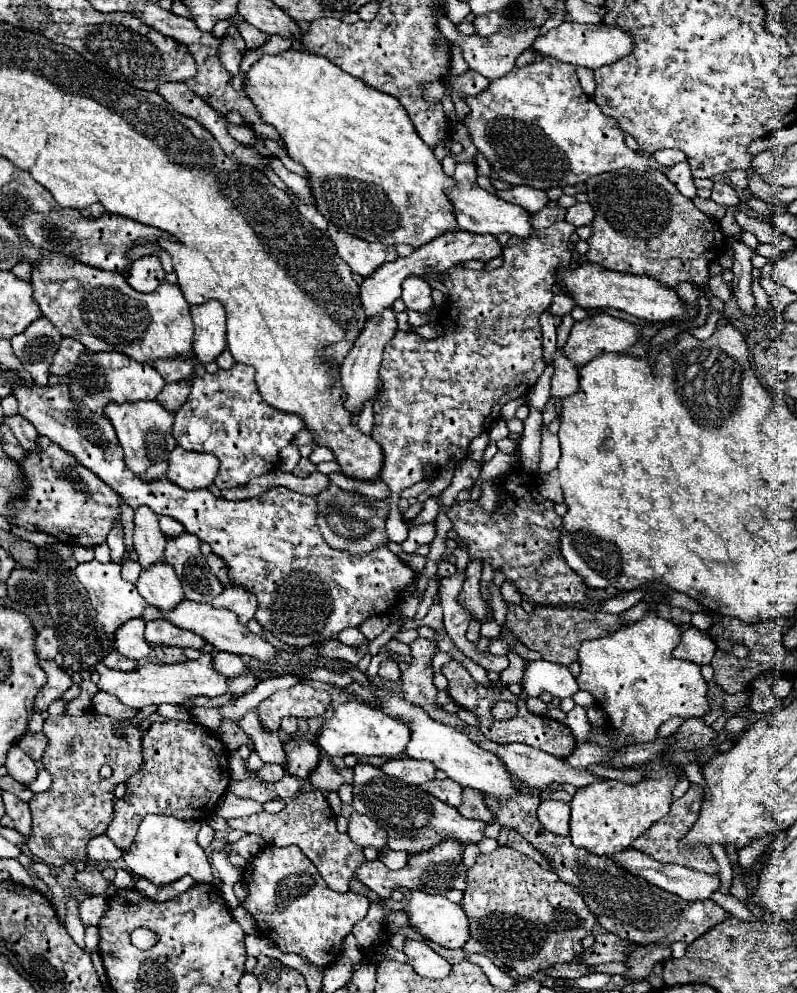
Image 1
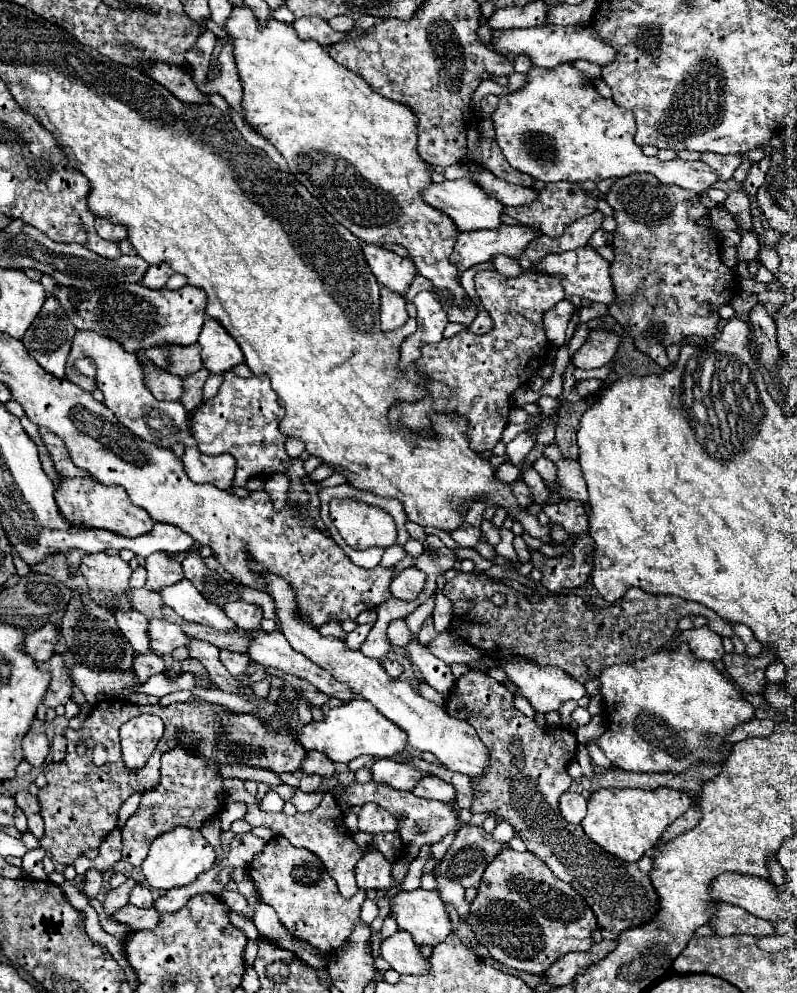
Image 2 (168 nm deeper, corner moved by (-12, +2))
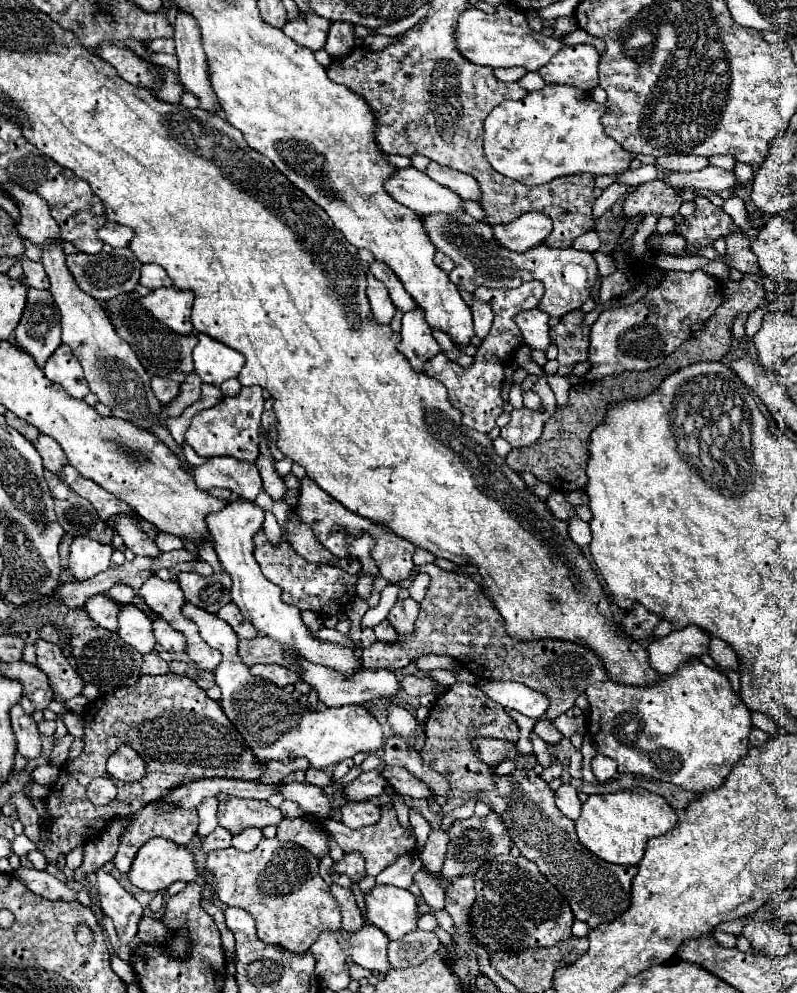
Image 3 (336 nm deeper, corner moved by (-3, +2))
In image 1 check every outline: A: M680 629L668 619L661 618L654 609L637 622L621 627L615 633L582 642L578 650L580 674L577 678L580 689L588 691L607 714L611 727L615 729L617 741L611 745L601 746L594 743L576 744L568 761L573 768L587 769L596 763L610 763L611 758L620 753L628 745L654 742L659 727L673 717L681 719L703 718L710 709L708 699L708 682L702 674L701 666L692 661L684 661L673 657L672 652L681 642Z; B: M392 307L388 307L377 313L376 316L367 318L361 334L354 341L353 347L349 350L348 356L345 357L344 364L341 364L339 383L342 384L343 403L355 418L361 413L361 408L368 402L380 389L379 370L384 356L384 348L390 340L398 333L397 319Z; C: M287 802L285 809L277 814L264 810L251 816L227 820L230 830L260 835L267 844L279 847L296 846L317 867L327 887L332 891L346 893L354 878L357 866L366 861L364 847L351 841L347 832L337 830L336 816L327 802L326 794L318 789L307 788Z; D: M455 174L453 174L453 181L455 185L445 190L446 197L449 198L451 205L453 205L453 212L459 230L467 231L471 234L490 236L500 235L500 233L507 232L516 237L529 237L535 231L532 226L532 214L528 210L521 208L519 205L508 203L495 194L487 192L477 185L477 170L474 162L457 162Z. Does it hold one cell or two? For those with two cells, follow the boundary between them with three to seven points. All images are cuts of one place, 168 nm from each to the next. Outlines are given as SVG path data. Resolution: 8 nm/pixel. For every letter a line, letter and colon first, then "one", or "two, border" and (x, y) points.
A: one
B: one
C: one
D: one

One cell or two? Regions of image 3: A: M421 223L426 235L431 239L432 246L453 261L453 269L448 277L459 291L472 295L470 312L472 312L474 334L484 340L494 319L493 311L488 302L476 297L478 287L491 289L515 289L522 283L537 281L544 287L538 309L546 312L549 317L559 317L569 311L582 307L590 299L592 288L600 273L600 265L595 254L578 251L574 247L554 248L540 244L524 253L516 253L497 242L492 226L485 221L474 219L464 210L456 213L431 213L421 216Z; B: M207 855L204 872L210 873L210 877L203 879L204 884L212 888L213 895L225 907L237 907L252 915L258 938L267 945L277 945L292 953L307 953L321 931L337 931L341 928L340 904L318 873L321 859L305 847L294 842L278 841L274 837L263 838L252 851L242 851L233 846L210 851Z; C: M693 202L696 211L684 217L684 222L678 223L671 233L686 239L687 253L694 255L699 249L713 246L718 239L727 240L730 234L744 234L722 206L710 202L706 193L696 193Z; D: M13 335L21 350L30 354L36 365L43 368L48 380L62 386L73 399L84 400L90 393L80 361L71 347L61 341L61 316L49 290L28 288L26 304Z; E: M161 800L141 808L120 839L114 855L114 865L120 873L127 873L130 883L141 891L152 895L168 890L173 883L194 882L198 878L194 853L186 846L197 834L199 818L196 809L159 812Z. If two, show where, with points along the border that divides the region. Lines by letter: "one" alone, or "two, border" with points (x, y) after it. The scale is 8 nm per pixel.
A: one
B: one
C: one
D: two, border (63, 342), (45, 360), (43, 368)
E: two, border (185, 846), (160, 836), (152, 837), (137, 851), (127, 874)

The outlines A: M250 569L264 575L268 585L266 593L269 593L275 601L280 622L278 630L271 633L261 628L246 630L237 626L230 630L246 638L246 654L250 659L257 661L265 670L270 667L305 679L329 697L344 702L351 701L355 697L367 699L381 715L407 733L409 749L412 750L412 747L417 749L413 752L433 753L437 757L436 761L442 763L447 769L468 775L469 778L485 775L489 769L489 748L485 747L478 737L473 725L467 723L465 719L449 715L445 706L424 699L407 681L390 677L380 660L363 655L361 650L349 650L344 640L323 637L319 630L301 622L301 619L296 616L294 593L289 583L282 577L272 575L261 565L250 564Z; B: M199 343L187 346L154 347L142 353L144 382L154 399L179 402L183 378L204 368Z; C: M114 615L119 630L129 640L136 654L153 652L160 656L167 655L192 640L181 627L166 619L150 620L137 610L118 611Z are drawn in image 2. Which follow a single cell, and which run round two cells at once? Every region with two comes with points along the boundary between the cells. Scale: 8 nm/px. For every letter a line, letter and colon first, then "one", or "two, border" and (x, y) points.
A: two, border (277, 630), (296, 650), (348, 686), (355, 696)
B: two, border (144, 360), (153, 362), (164, 370), (182, 378)
C: two, border (149, 619), (147, 632), (151, 651)

